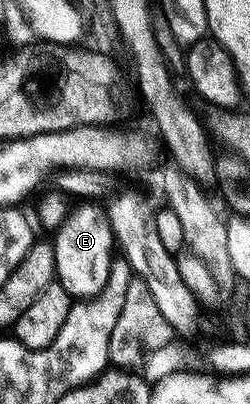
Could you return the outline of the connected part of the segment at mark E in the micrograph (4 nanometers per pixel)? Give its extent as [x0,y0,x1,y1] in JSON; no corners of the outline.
[52,204,114,300]

